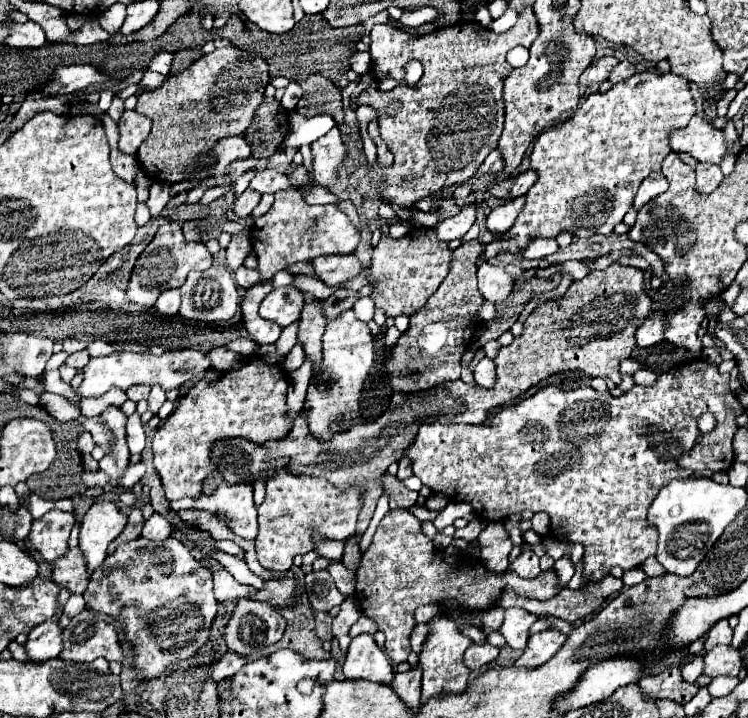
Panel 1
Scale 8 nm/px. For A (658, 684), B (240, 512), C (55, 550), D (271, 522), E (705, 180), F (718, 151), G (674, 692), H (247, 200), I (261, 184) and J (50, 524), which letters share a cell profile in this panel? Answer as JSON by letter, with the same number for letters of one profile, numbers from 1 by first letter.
{"A":1,"B":2,"C":3,"D":4,"E":5,"F":6,"G":1,"H":7,"I":8,"J":3}

